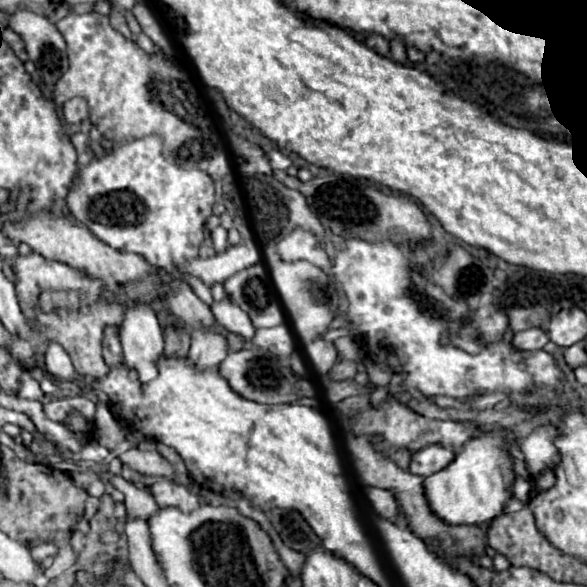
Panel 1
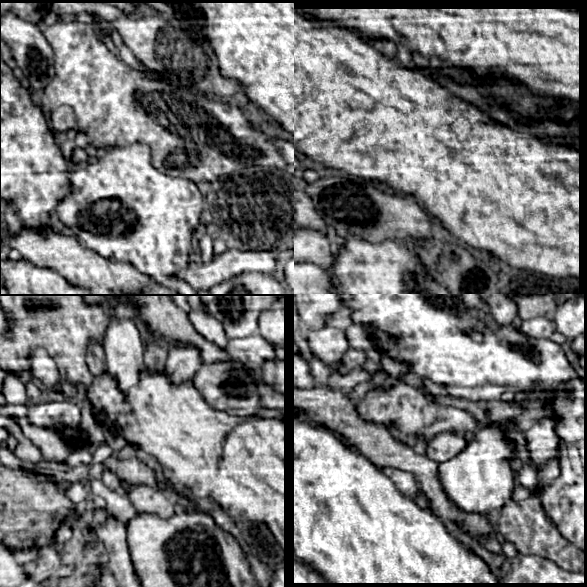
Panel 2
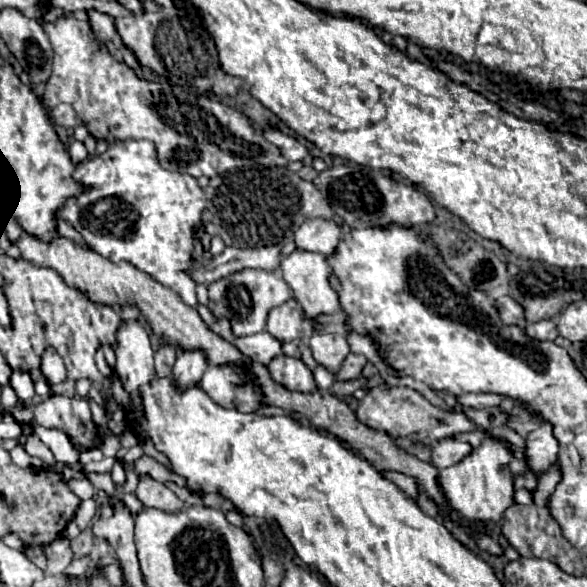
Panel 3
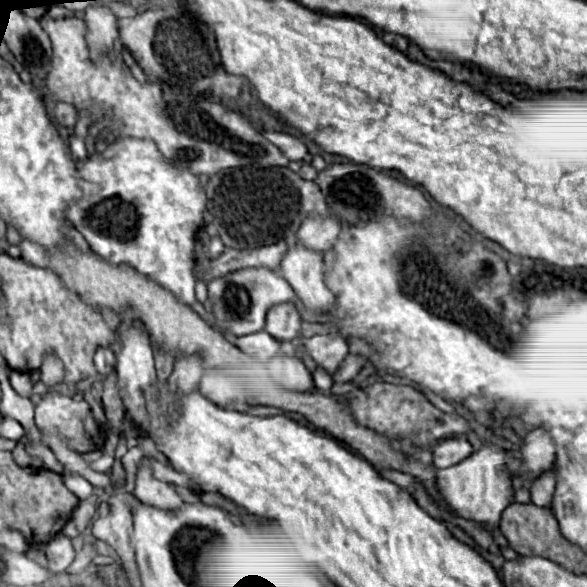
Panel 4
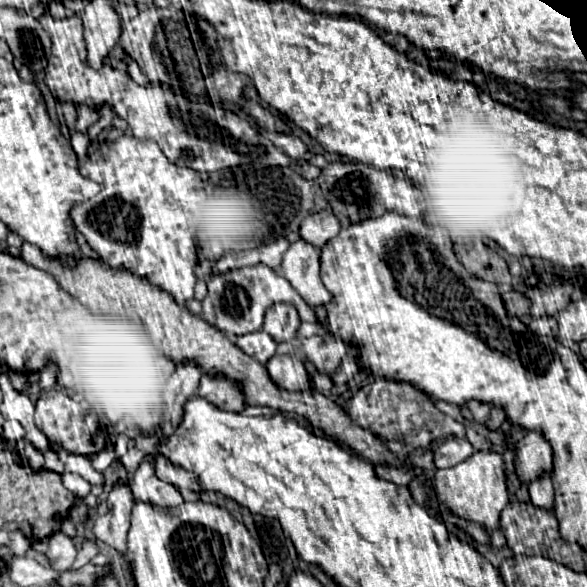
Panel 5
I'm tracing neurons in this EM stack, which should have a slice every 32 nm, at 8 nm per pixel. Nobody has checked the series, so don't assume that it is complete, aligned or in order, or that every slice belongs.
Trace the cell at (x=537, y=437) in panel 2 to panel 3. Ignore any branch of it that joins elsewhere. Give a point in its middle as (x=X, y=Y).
(x=542, y=450)

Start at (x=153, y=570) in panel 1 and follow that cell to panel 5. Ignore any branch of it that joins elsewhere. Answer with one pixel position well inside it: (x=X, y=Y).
(x=112, y=529)

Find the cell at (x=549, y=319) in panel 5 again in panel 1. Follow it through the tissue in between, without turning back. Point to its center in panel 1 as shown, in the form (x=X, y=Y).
(x=533, y=340)

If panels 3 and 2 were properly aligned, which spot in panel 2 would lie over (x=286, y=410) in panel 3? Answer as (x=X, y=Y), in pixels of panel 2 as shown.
(x=276, y=412)

